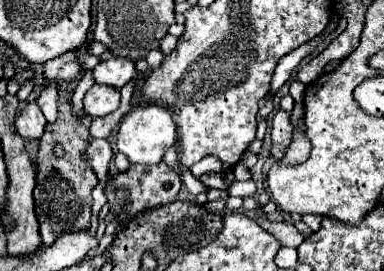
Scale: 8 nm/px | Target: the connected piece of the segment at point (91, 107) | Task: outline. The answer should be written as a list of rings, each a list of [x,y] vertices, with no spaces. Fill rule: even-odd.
[[[93,85],[85,95],[83,107],[91,117],[105,117],[119,107],[119,99],[121,95],[117,89],[105,85]]]

